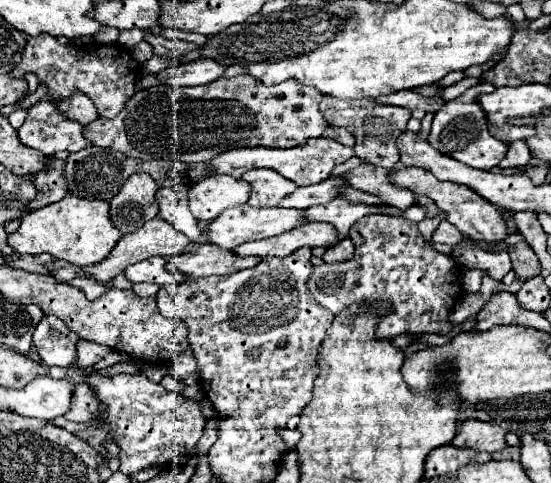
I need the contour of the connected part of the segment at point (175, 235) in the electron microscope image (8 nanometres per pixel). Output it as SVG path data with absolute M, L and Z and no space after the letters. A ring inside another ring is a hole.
M154 217L148 223L144 223L140 229L136 229L134 233L124 235L120 239L120 243L116 243L116 247L112 249L112 255L108 255L108 259L102 259L100 263L82 267L82 271L84 271L84 277L88 277L88 279L100 281L100 283L108 283L116 275L120 275L128 265L134 265L134 263L144 261L144 259L154 257L154 255L160 255L164 259L172 259L176 255L182 255L188 245L190 245L190 239L184 233L176 231L176 227L172 227L168 221L164 221L160 217Z

